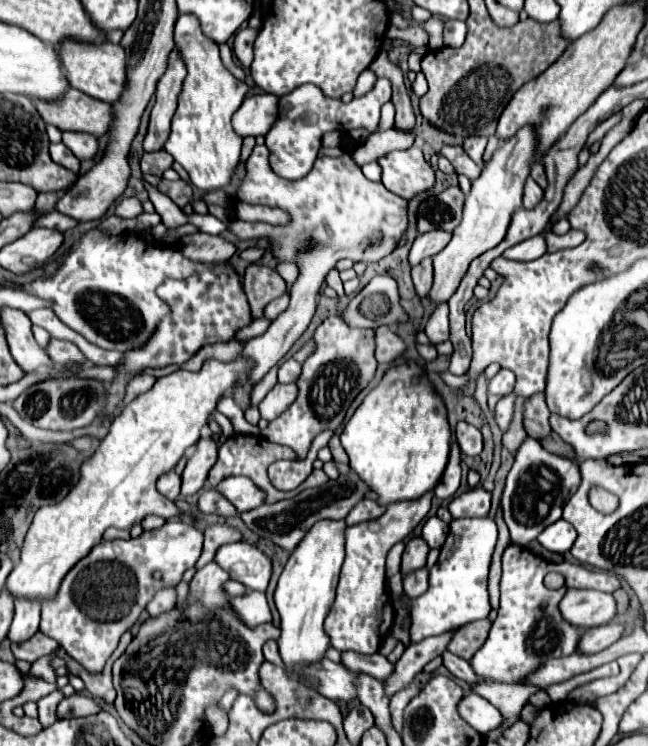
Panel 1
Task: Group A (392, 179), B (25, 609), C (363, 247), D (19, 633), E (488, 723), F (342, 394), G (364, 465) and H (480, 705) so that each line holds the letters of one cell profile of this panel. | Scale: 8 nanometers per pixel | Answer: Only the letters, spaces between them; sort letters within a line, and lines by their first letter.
A
B D
C
E H
F
G

